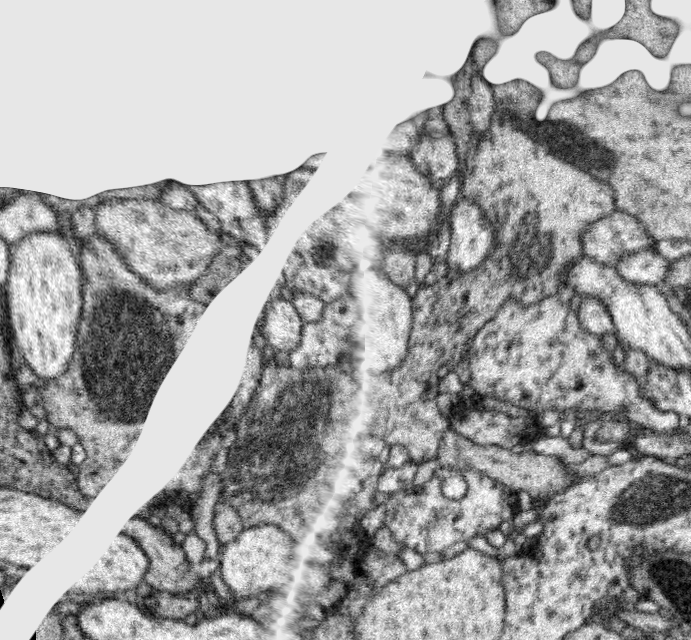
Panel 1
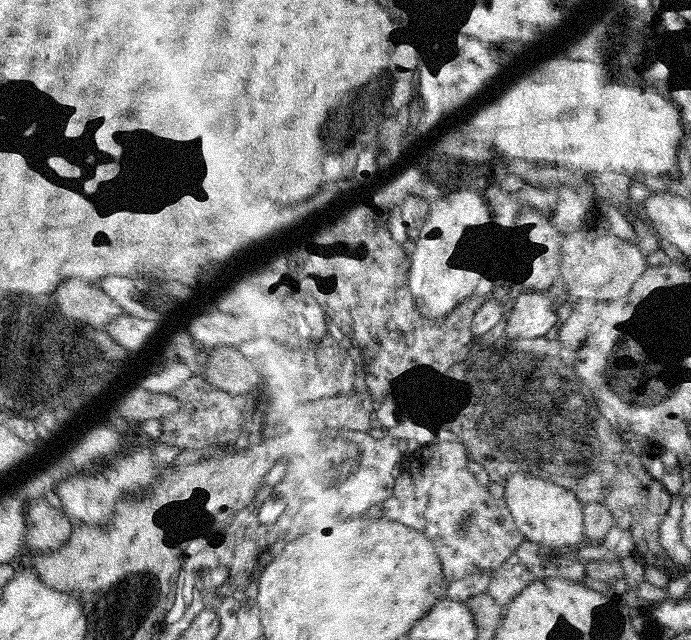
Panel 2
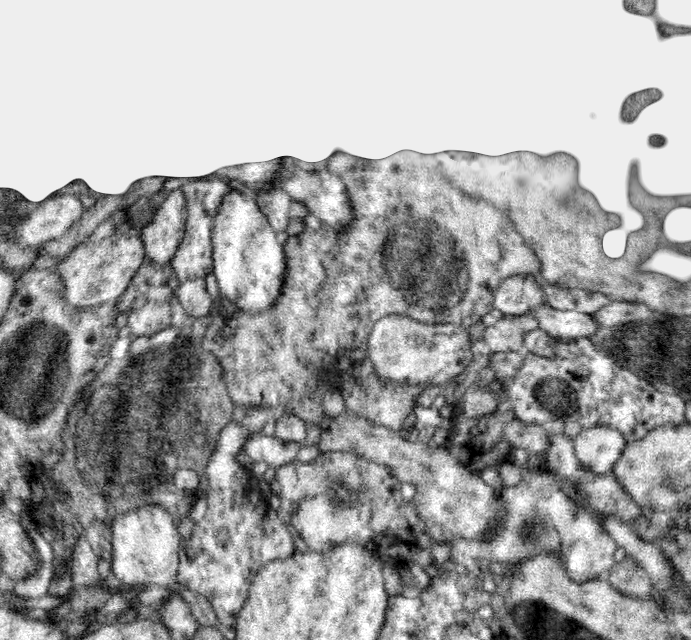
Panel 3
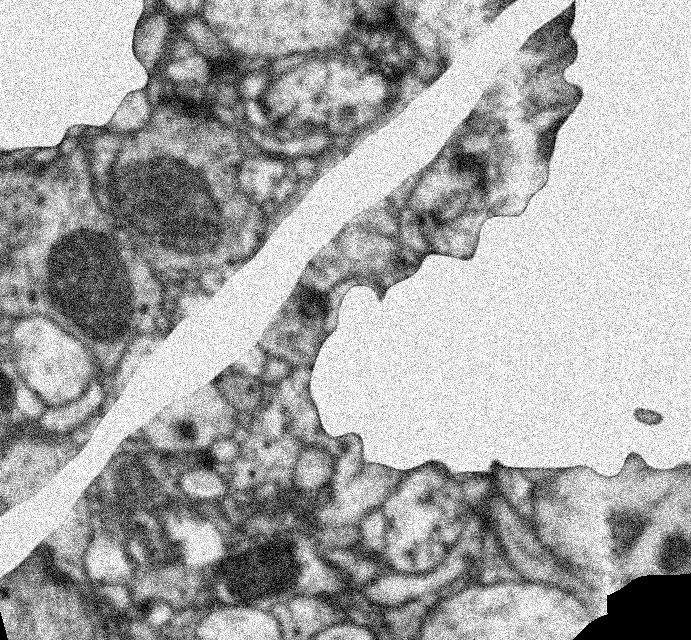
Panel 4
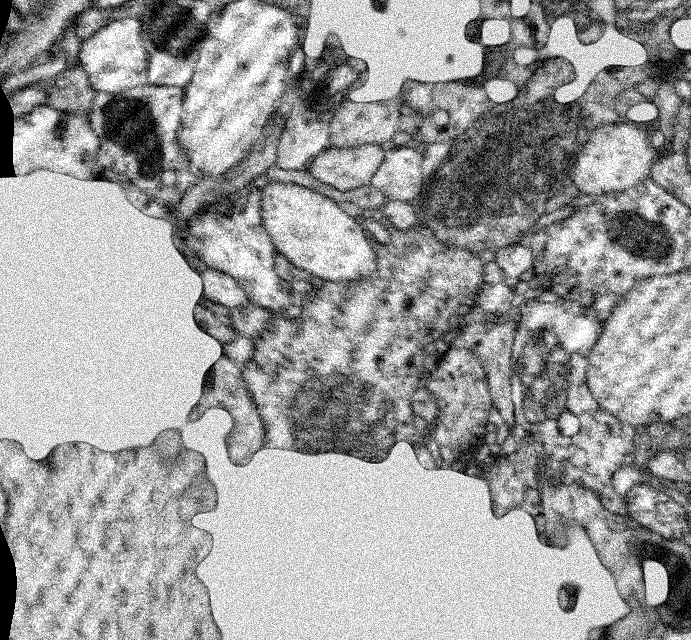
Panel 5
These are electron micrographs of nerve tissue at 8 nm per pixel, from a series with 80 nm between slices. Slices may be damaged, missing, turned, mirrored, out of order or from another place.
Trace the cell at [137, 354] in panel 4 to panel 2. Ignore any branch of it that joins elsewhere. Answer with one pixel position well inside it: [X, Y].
[605, 267]

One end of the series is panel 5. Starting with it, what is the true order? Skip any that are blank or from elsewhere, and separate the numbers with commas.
5, 2, 3, 1, 4

